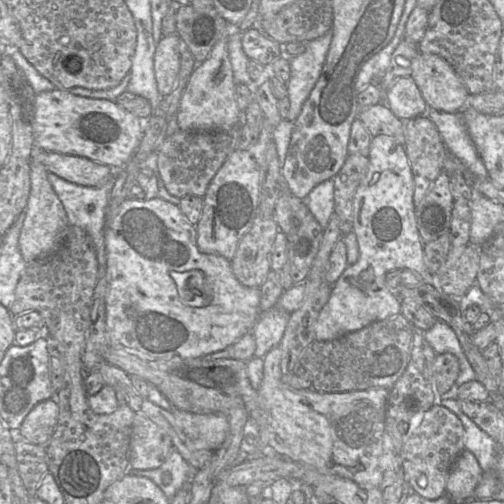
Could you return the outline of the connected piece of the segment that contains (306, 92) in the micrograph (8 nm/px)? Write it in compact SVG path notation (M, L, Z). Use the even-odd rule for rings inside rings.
M333 26L322 37L304 42L305 51L289 61L291 72L287 82L287 96L290 100L290 109L287 119L293 124L319 79L332 37Z

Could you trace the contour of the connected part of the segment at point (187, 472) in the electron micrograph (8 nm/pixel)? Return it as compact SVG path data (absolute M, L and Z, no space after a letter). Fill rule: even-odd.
M173 448L164 463L150 470L129 468L129 473L152 480L172 500L182 488L190 488L199 469L190 465L176 448Z

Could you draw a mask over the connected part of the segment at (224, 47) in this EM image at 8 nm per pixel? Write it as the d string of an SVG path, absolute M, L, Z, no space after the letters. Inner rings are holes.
M228 36L221 38L209 56L197 64L181 96L177 123L182 131L227 131L242 121L235 96L235 79L228 53Z

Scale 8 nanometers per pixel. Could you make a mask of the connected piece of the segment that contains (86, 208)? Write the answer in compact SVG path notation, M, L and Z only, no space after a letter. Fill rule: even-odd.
M49 172L47 178L64 207L70 226L82 228L91 237L97 256L98 278L100 267L104 267L106 265L104 227L107 216L108 196L112 186L114 185L114 176L97 187L77 185Z

